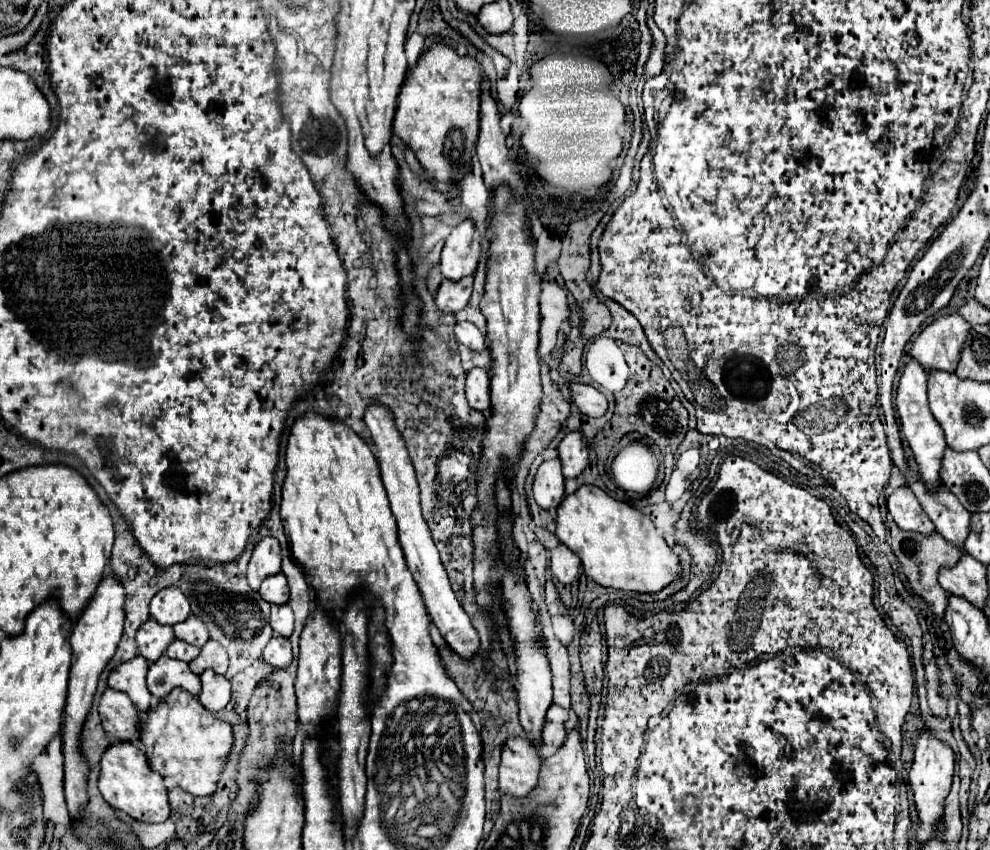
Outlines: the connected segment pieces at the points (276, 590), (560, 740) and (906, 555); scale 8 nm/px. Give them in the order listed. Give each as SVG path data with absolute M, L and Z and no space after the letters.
M283 573L271 575L261 583L259 595L271 605L285 605L289 601L289 585Z
M545 723L543 727L543 743L545 745L553 745L553 747L561 747L565 743L565 727L559 723Z
M889 521L889 537L887 543L891 545L893 553L899 559L899 565L909 581L909 587L913 591L913 595L919 595L921 599L925 599L931 607L931 613L935 617L943 617L947 603L949 603L949 593L945 589L941 589L937 577L941 569L947 567L955 567L955 563L959 561L959 549L949 545L945 539L941 539L941 535L929 535L923 537L921 533L911 533L911 531L901 531L893 521Z

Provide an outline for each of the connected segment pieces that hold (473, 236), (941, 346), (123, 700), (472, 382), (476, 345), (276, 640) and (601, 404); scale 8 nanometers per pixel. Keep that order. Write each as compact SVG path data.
M471 221L453 227L441 251L441 273L445 279L459 281L475 273L481 257L481 235Z
M959 313L939 317L919 333L909 355L917 359L927 373L953 373L957 369L959 355L969 335L969 329L969 323Z
M107 689L103 693L99 715L103 721L103 729L113 741L121 743L139 739L139 713L135 711L131 699L121 691Z
M471 369L467 373L467 385L465 385L465 393L467 393L467 401L473 409L485 411L491 407L491 397L489 397L489 373L485 369Z
M463 321L463 323L455 325L455 337L457 337L459 343L467 345L473 351L483 349L483 343L485 343L485 337L481 335L481 331L469 321Z
M275 635L267 647L263 649L263 659L275 667L275 669L283 669L283 667L289 667L291 661L293 661L293 653L291 653L291 643L287 637L281 637L281 635Z
M575 383L571 387L571 393L575 397L575 405L581 409L581 413L589 415L589 417L603 417L607 413L607 397L597 391L595 387L591 385L581 385L581 383Z

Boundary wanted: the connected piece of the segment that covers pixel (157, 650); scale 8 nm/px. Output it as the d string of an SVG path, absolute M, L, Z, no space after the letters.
M149 619L147 623L143 623L143 627L139 627L135 641L139 655L145 657L149 663L155 663L155 659L159 659L165 649L175 641L175 635L171 627L159 625L155 619Z

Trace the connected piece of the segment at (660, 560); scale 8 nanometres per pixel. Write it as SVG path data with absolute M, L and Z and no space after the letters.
M581 485L573 495L567 495L561 501L561 505L557 507L555 535L561 543L565 543L571 551L579 555L587 577L603 587L635 591L635 593L657 593L663 587L675 583L683 573L679 557L671 551L665 539L657 533L653 521L645 513L633 509L631 505L623 501L615 501L613 497L609 497L605 491L601 491L595 485Z

